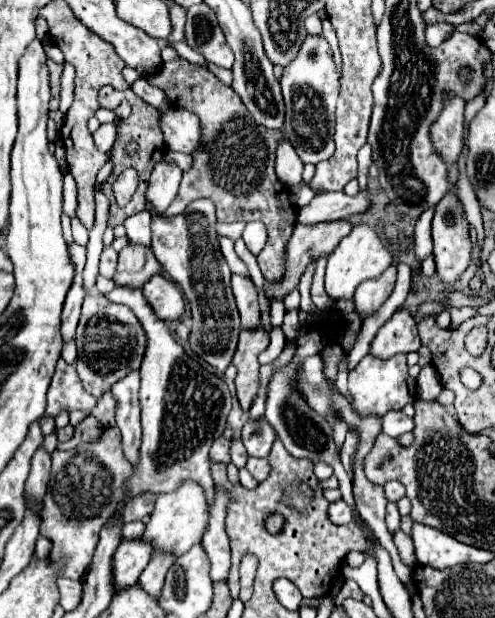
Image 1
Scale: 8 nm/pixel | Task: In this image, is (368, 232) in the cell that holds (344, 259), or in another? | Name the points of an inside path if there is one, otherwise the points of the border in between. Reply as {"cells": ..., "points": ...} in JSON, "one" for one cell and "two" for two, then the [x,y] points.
{"cells":"one","points":[[356,251]]}

